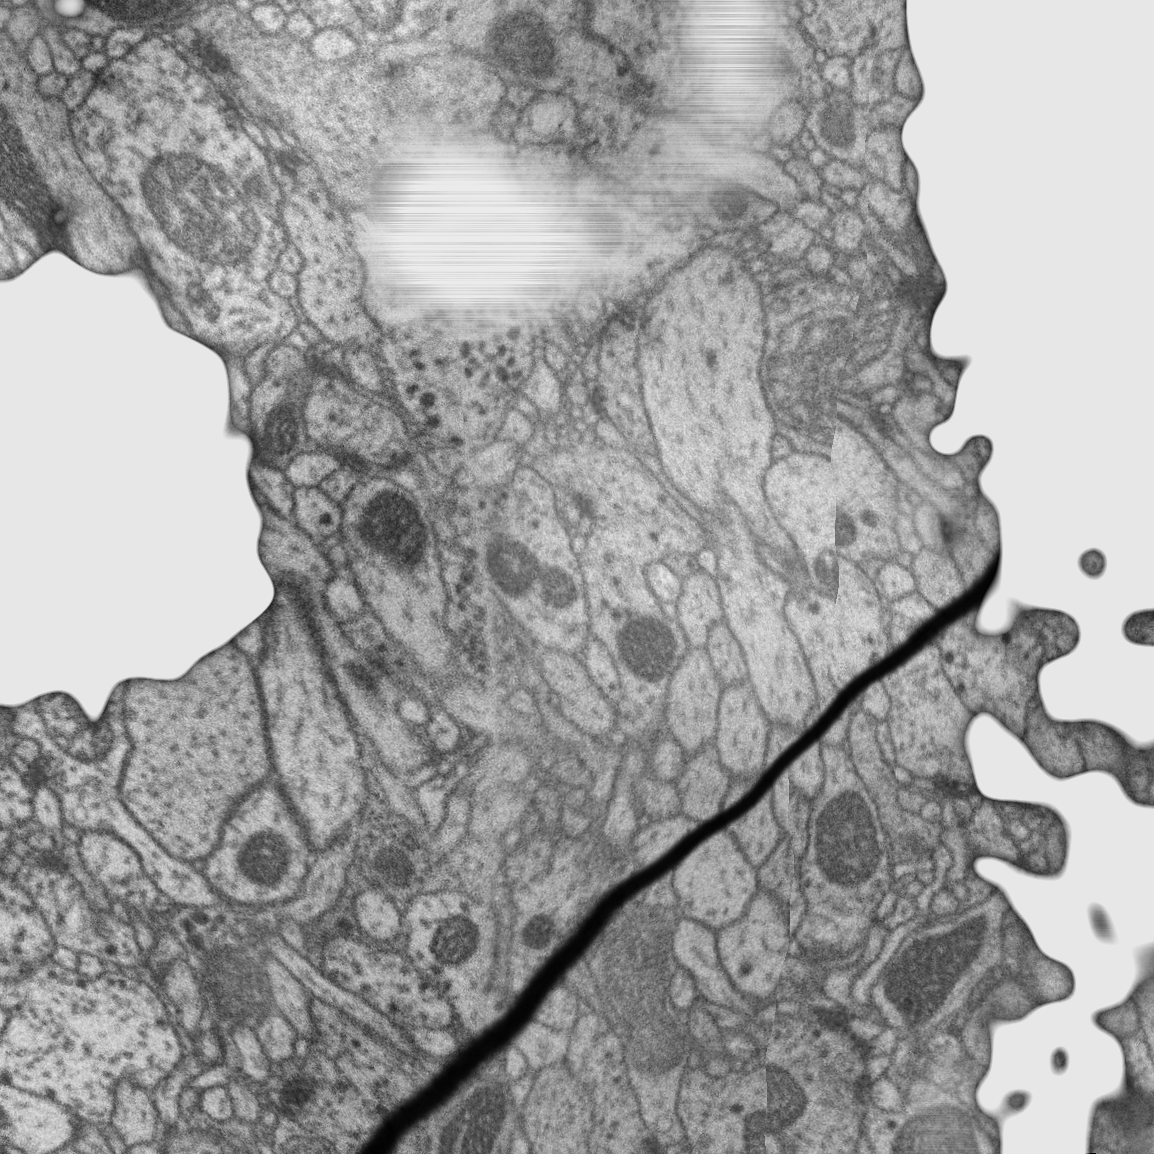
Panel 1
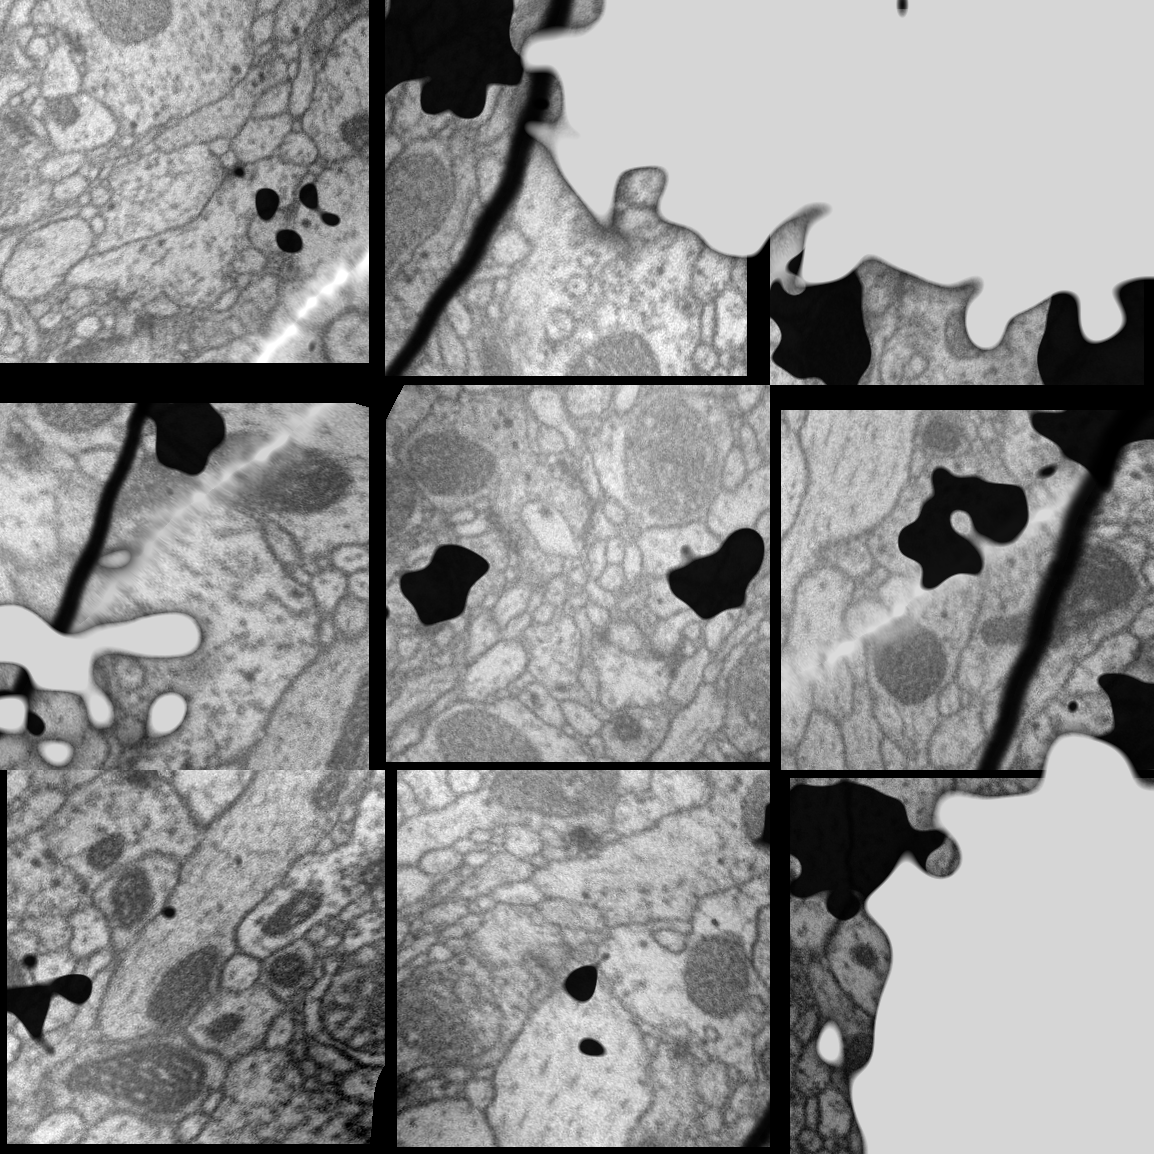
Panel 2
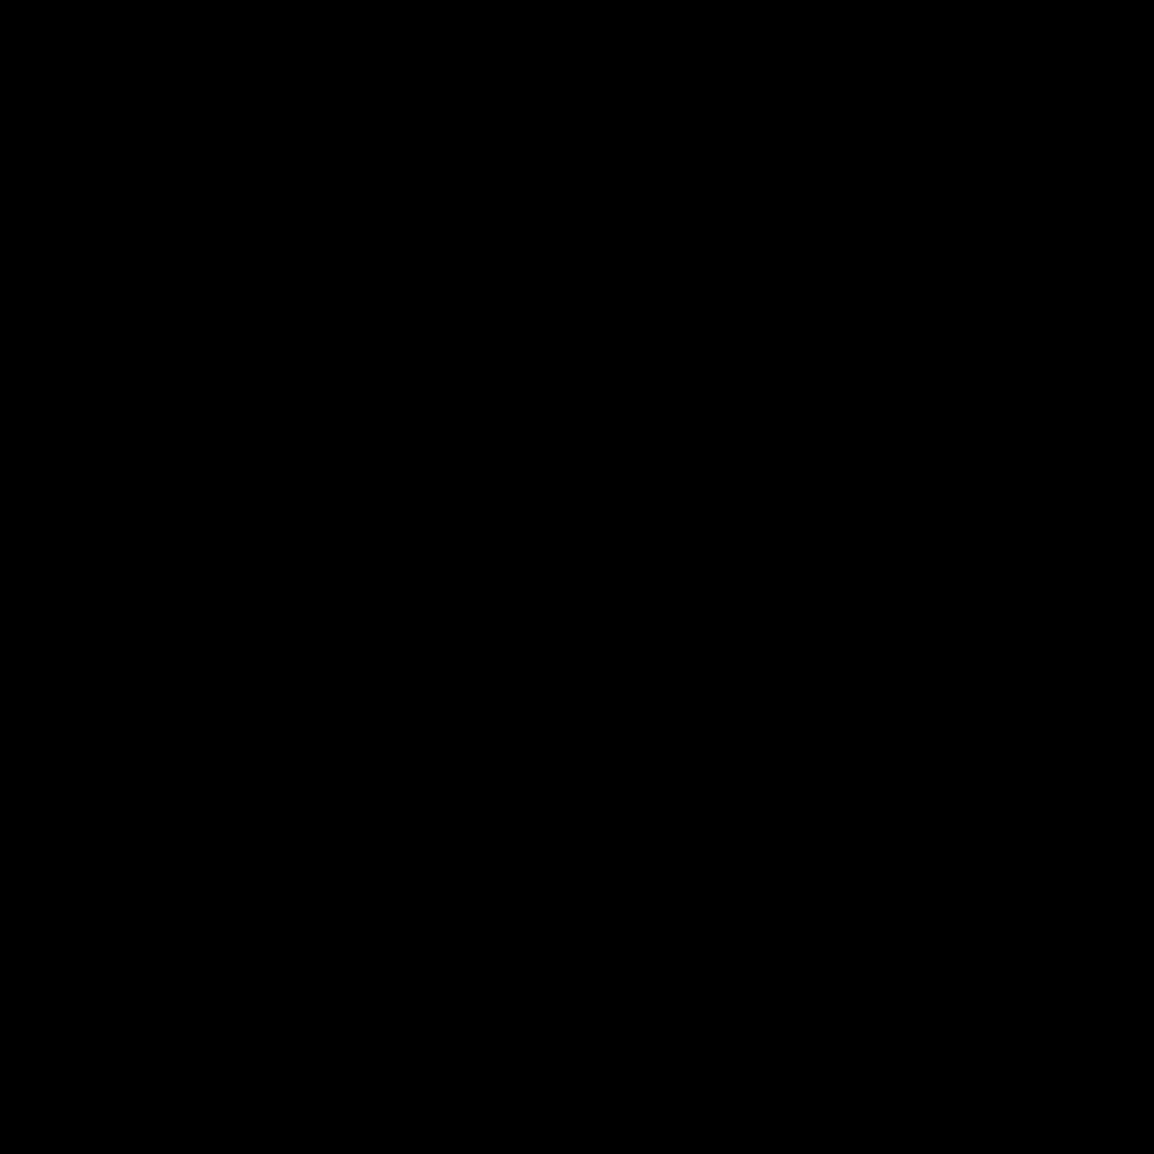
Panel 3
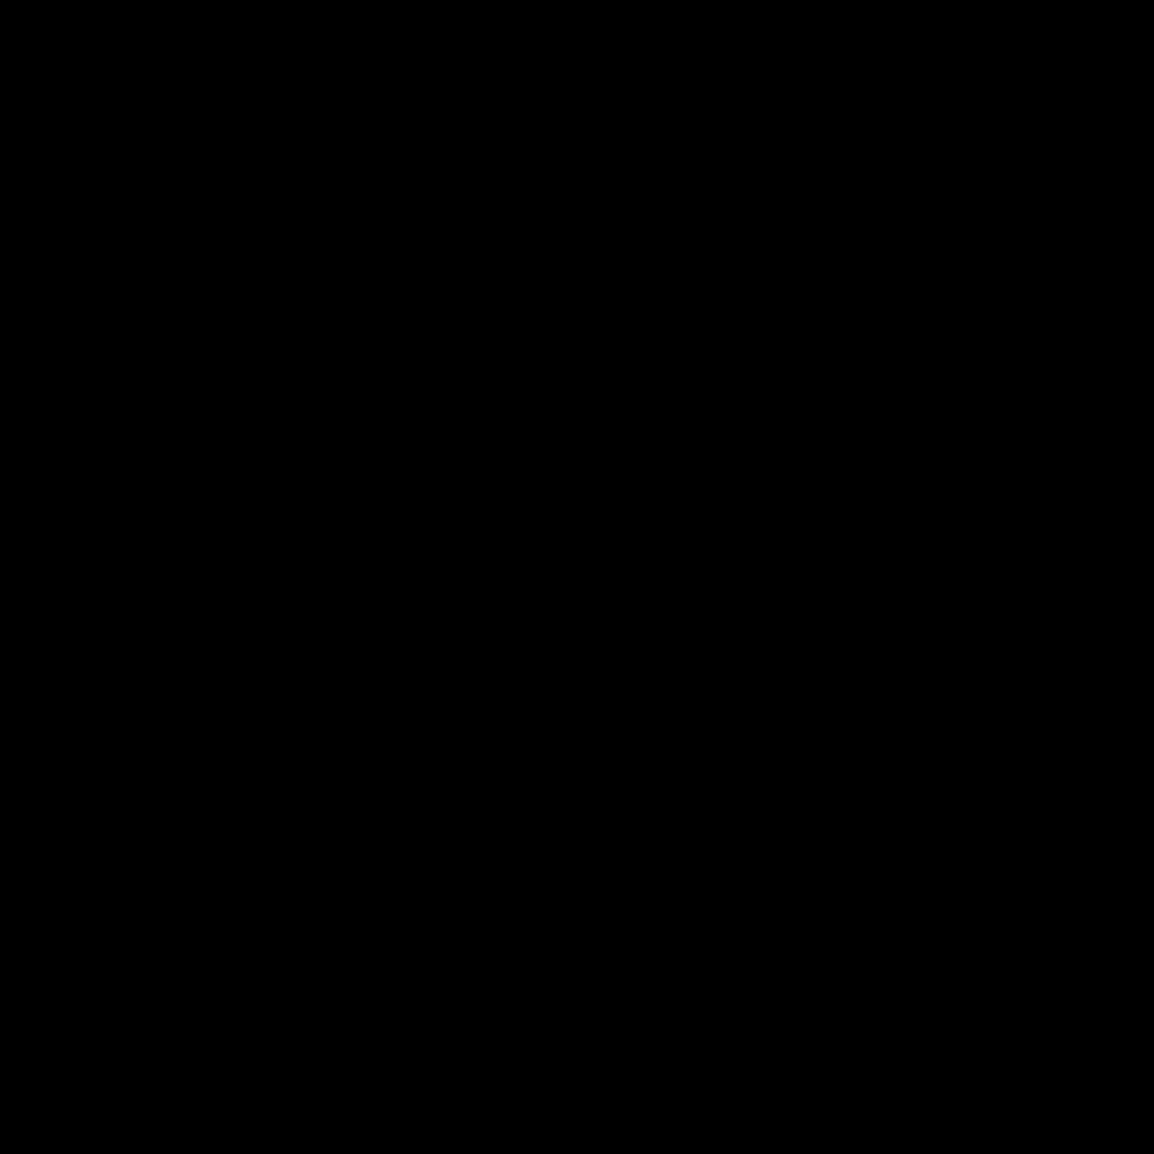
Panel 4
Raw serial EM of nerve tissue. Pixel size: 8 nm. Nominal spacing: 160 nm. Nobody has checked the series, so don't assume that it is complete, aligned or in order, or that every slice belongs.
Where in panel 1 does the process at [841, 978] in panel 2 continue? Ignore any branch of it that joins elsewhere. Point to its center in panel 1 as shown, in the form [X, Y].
[266, 845]

